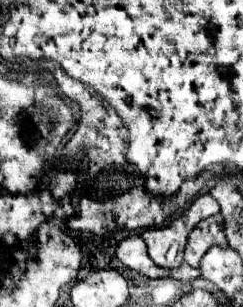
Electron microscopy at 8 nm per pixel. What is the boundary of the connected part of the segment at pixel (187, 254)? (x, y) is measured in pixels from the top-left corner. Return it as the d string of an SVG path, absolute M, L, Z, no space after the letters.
M217 213L213 217L207 217L203 221L199 221L199 225L195 225L195 229L191 231L191 237L187 239L187 249L183 251L185 261L191 267L197 267L201 257L207 253L207 249L211 245L227 245L225 241L225 233L223 233L223 217Z

